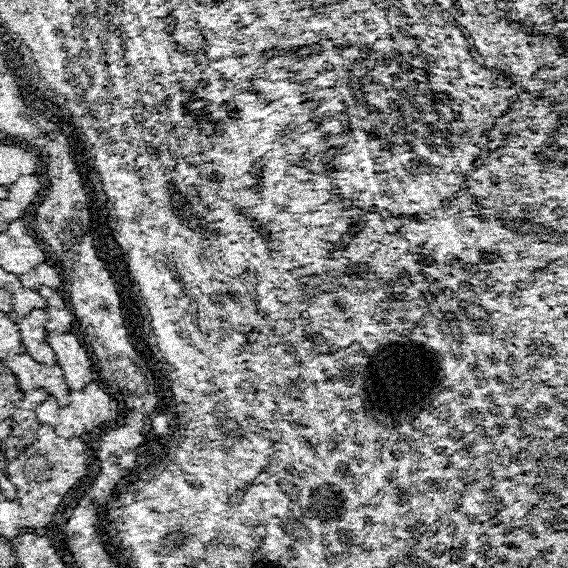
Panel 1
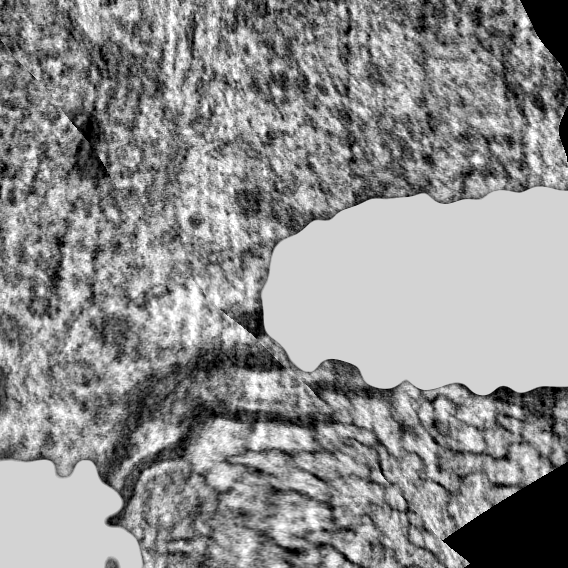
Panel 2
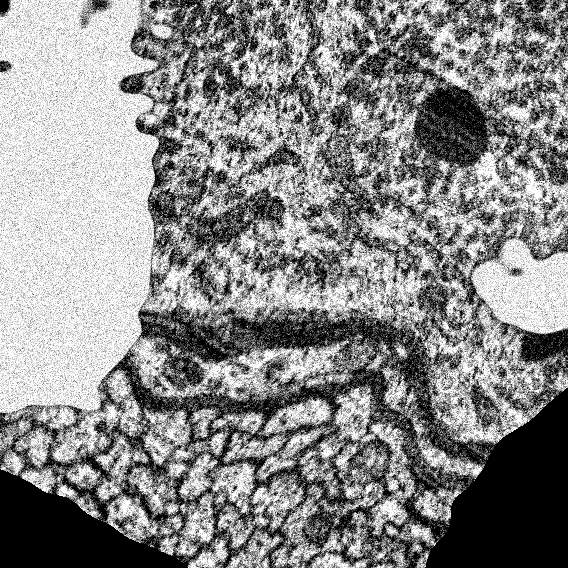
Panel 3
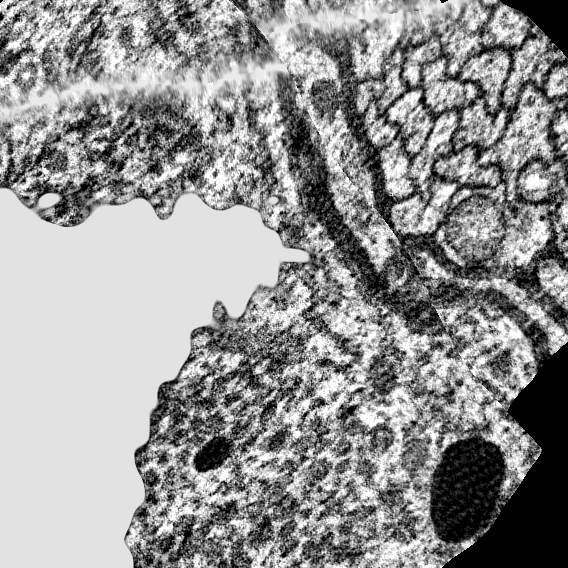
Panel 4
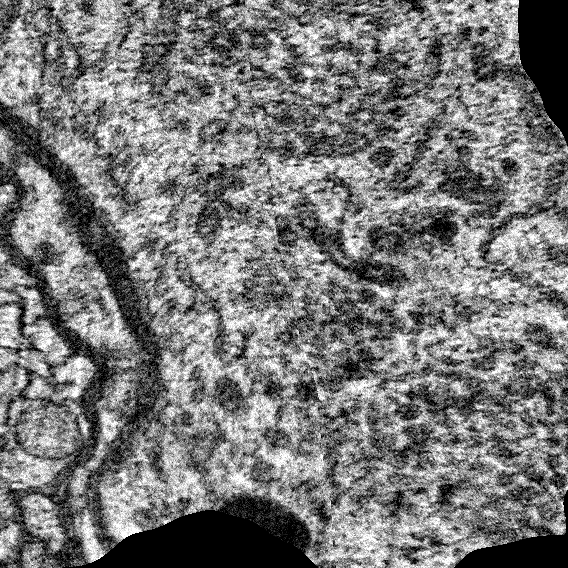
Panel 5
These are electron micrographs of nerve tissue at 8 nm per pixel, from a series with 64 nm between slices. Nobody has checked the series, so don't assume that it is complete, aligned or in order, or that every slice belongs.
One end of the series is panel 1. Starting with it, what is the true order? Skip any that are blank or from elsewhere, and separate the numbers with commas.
1, 3, 2, 4, 5

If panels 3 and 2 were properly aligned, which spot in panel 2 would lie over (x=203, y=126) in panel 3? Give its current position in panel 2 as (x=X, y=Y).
(x=311, y=122)

